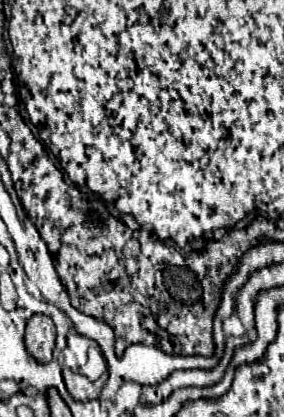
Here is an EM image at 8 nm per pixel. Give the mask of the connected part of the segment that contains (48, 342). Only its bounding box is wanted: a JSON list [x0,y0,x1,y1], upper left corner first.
[26,315,56,363]

